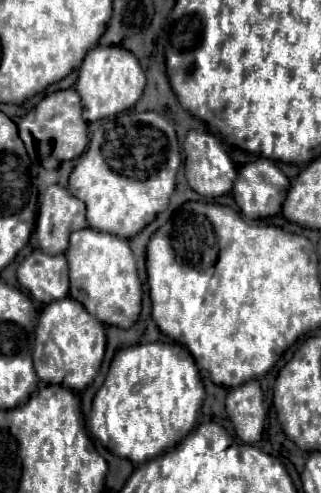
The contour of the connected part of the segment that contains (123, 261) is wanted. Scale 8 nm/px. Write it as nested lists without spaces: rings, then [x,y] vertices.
[[[80,229],[70,235],[70,247],[66,251],[70,267],[70,297],[80,301],[90,315],[106,325],[128,329],[136,323],[142,303],[142,283],[136,273],[136,259],[126,239],[110,233]]]

